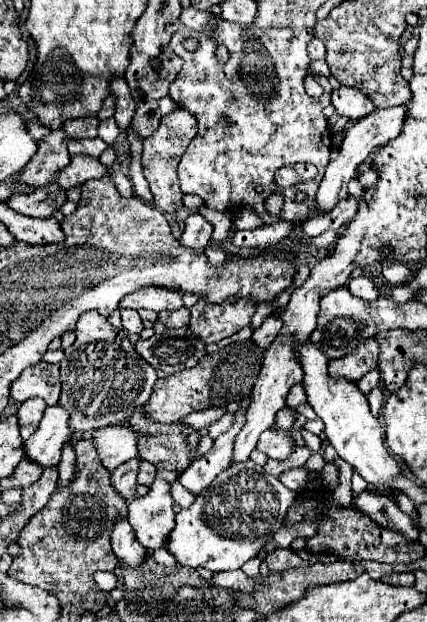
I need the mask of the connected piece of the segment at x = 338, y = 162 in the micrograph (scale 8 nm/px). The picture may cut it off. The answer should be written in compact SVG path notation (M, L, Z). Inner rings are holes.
M405 106L401 108L387 108L387 110L375 110L371 112L369 116L357 120L353 126L349 126L345 130L345 140L341 142L341 148L339 148L339 156L325 168L325 176L319 184L319 190L315 194L315 212L321 214L321 212L329 212L335 208L335 204L343 198L347 198L347 182L351 178L355 178L355 172L357 172L357 166L371 154L375 152L381 144L387 144L389 140L397 138L397 132L401 132L401 120L405 118Z

